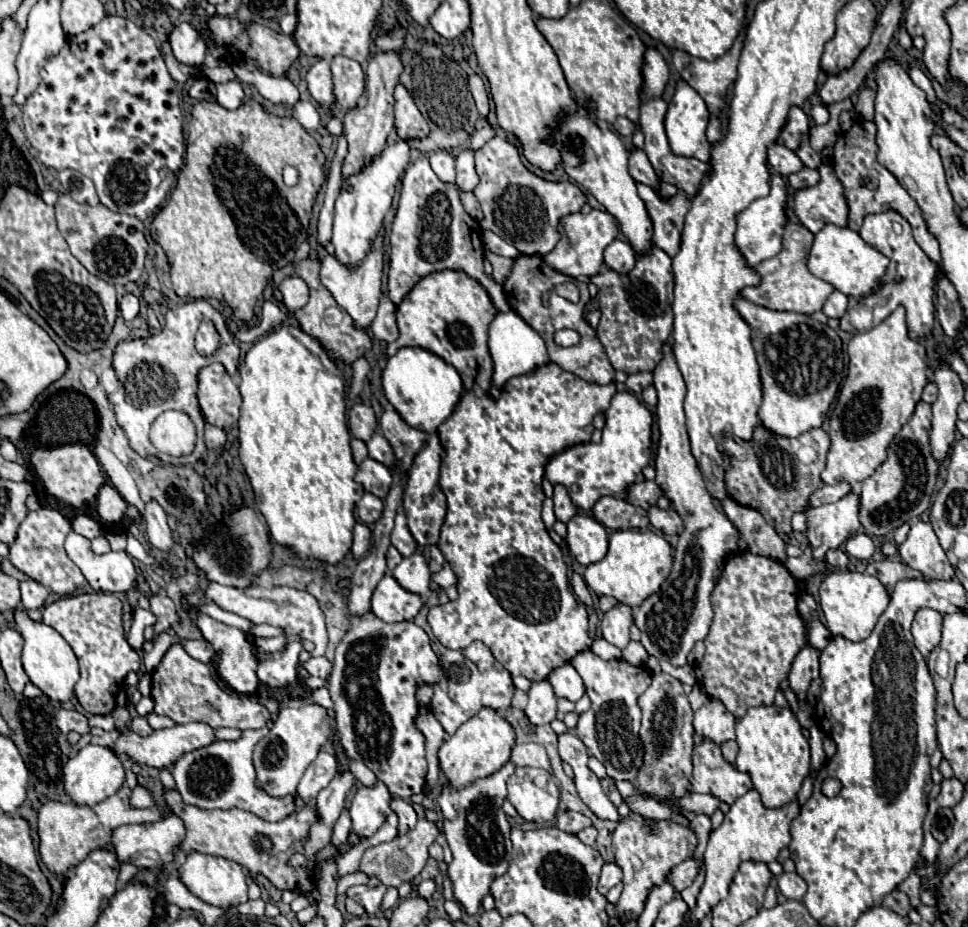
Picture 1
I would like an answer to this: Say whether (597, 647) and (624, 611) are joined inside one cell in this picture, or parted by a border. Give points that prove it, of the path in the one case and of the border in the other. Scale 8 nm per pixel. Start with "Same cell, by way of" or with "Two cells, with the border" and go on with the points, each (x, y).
Two cells, with the border (599, 635), (604, 636), (604, 639), (606, 639), (606, 641), (613, 643), (614, 645), (616, 645), (616, 647), (619, 647), (622, 650)

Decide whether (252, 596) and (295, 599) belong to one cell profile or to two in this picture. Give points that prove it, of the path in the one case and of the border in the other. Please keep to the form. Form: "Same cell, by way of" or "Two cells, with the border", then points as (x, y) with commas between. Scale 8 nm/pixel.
Same cell, by way of (281, 596)

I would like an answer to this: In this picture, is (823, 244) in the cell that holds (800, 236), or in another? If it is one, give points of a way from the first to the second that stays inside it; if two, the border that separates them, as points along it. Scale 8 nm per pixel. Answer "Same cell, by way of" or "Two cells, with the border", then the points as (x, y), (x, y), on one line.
Two cells, with the border (814, 234), (814, 244), (812, 249), (810, 249), (808, 259), (808, 269), (816, 277), (820, 277), (820, 279), (830, 283)

